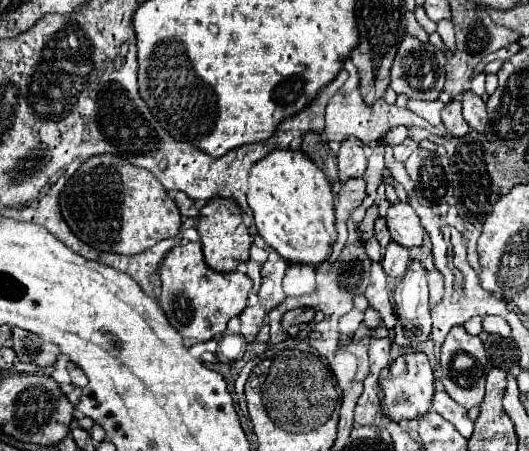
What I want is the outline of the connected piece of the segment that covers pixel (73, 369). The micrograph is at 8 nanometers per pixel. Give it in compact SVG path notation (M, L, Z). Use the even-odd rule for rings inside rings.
M68 363L68 365L66 365L66 369L68 369L68 375L70 375L70 379L72 379L72 385L74 385L74 387L84 389L84 385L88 385L88 377L84 377L84 371L82 371L78 365Z

